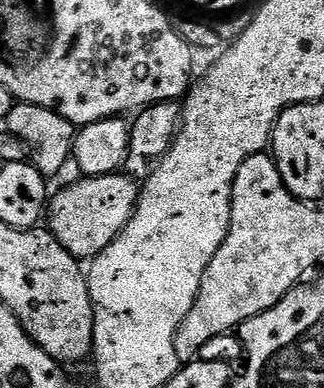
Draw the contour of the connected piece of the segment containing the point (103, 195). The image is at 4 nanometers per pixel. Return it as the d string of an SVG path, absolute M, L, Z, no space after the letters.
M127 174L88 176L53 193L48 204L48 230L80 262L99 256L128 226L138 206L140 184Z

